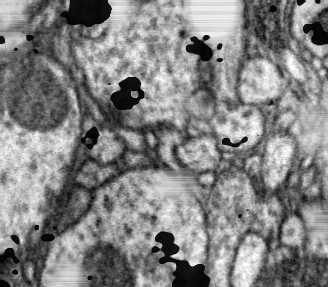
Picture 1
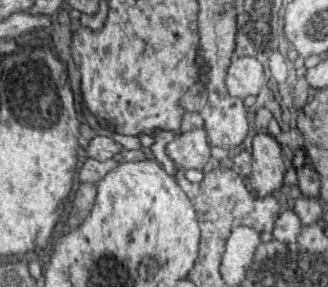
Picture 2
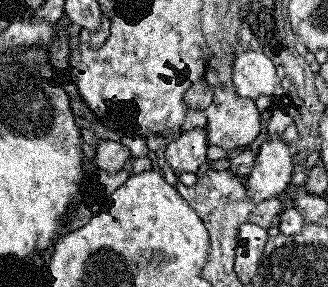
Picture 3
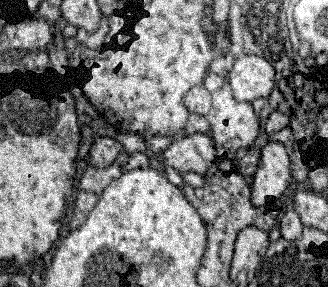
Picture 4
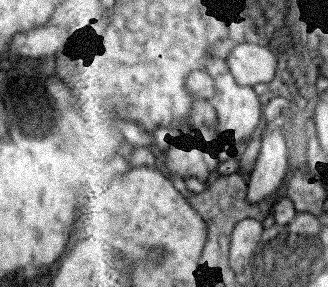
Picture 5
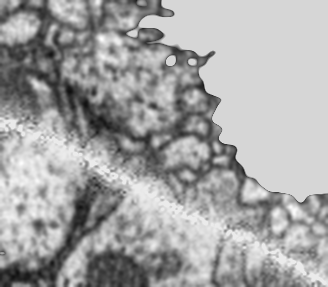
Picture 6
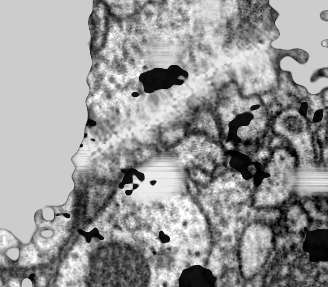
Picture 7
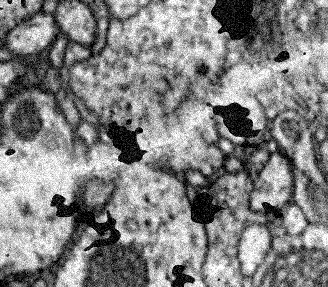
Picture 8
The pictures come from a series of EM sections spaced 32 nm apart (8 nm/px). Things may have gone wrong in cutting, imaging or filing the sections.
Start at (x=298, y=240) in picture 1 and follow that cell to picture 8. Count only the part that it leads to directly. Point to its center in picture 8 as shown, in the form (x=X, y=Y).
(x=294, y=218)

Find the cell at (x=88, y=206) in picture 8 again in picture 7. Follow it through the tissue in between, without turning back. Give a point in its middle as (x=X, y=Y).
(x=97, y=194)

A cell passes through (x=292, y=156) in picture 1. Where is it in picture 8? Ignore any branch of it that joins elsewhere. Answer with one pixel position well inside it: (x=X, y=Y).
(x=273, y=191)

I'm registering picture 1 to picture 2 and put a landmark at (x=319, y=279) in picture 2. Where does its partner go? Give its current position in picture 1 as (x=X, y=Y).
(x=327, y=285)

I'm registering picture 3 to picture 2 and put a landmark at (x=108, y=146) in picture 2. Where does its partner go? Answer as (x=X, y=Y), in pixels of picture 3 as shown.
(x=117, y=154)

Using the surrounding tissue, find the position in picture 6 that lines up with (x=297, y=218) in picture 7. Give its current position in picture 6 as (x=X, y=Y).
(x=278, y=219)

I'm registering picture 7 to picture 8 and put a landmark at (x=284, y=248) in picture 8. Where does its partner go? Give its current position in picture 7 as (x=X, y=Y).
(x=286, y=246)

